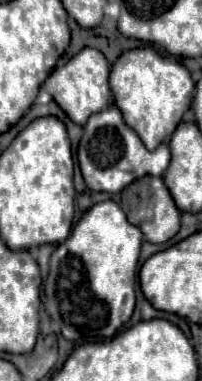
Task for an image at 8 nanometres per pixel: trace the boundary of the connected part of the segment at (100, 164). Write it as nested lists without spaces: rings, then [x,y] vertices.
[[[115,105],[93,113],[89,121],[83,127],[83,137],[79,141],[77,159],[81,167],[81,175],[85,179],[85,185],[91,191],[107,191],[107,193],[119,193],[123,191],[131,181],[143,177],[143,175],[155,175],[161,177],[169,165],[171,153],[169,147],[163,143],[155,151],[149,151],[137,137],[133,129],[123,125],[123,117]]]

